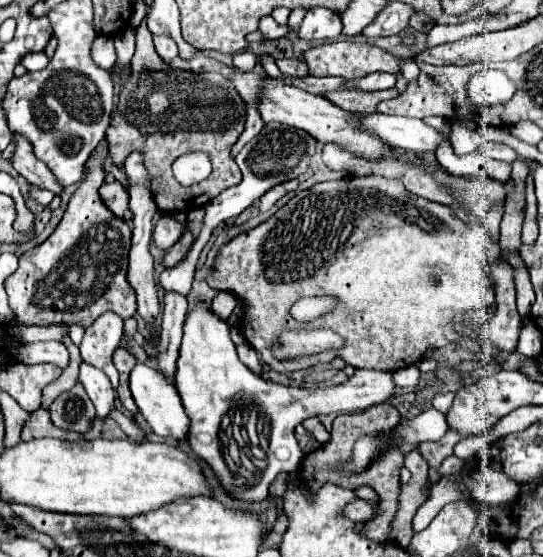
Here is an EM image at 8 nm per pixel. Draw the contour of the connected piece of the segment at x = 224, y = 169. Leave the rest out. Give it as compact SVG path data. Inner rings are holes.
M143 20L137 28L137 50L131 60L131 74L123 84L107 130L111 164L123 168L127 154L139 150L149 170L157 208L163 212L189 212L209 204L223 190L241 182L241 170L231 158L231 146L243 132L245 118L245 102L225 76L215 72L175 74L173 66L163 62L155 52L153 34ZM183 152L205 152L213 164L209 178L193 186L181 186L173 176L171 164Z

